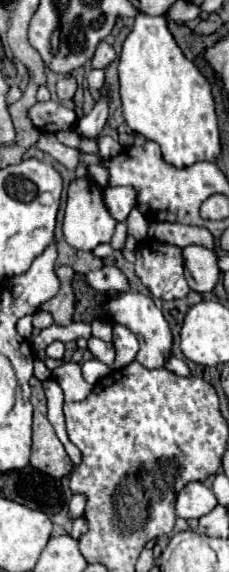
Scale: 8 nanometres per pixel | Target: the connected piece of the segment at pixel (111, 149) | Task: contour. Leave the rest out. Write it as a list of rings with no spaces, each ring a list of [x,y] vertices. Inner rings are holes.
[[[103,136],[103,138],[99,138],[97,142],[99,142],[99,156],[101,156],[103,160],[109,160],[109,158],[113,158],[113,156],[117,156],[117,154],[121,152],[119,142],[113,140],[111,136]]]

